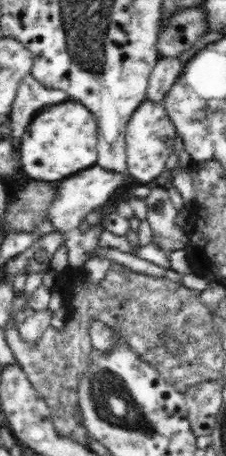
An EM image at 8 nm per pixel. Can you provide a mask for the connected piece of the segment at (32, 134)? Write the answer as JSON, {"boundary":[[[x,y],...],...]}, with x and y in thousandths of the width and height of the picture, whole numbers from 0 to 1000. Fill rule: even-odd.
{"boundary":[[[296,221],[204,230],[155,248],[115,287],[102,287],[84,327],[88,368],[142,393],[212,395],[221,399],[239,395],[274,397],[367,371],[425,362],[429,305],[434,268],[425,268],[425,257],[416,257],[398,237],[372,232],[363,224]]]}

